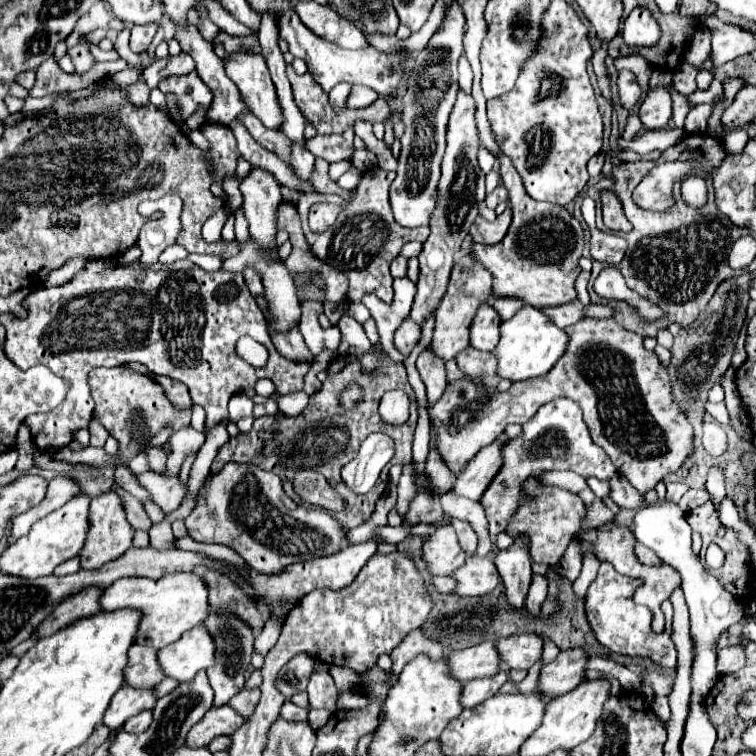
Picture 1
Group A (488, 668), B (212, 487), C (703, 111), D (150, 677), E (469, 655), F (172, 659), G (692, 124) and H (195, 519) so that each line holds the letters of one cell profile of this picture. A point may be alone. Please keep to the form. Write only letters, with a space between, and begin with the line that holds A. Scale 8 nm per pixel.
A E
B H
C G
D
F

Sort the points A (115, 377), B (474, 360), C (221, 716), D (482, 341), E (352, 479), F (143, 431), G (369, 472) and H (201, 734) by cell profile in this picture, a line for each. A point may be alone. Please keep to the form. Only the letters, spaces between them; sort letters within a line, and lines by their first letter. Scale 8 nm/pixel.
A F
B
C H
D
E G

